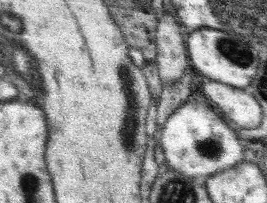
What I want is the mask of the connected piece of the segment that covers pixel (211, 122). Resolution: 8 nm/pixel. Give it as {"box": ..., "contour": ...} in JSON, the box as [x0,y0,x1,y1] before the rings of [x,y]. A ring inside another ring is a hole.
{"box":[160,102,244,177],"contour":[[[186,102],[168,117],[161,132],[160,147],[165,155],[165,167],[188,177],[208,177],[244,163],[244,147],[236,141],[234,131],[208,105]]]}

